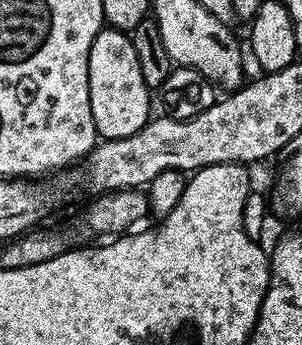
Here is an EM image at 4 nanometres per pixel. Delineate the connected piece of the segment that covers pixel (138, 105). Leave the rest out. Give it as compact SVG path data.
M106 26L96 34L88 54L88 82L92 118L102 140L115 140L124 134L122 116L151 115L152 90L144 82L144 74L140 74L140 58L136 58L134 41L123 29Z

